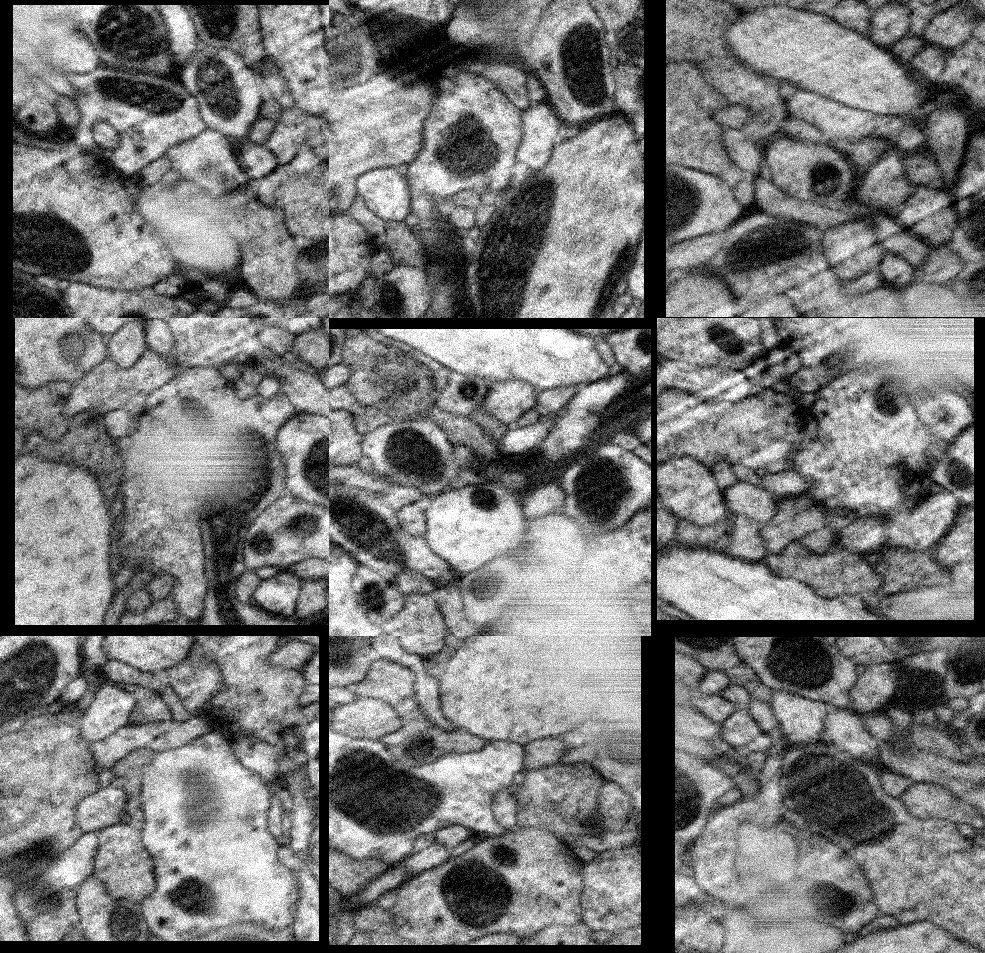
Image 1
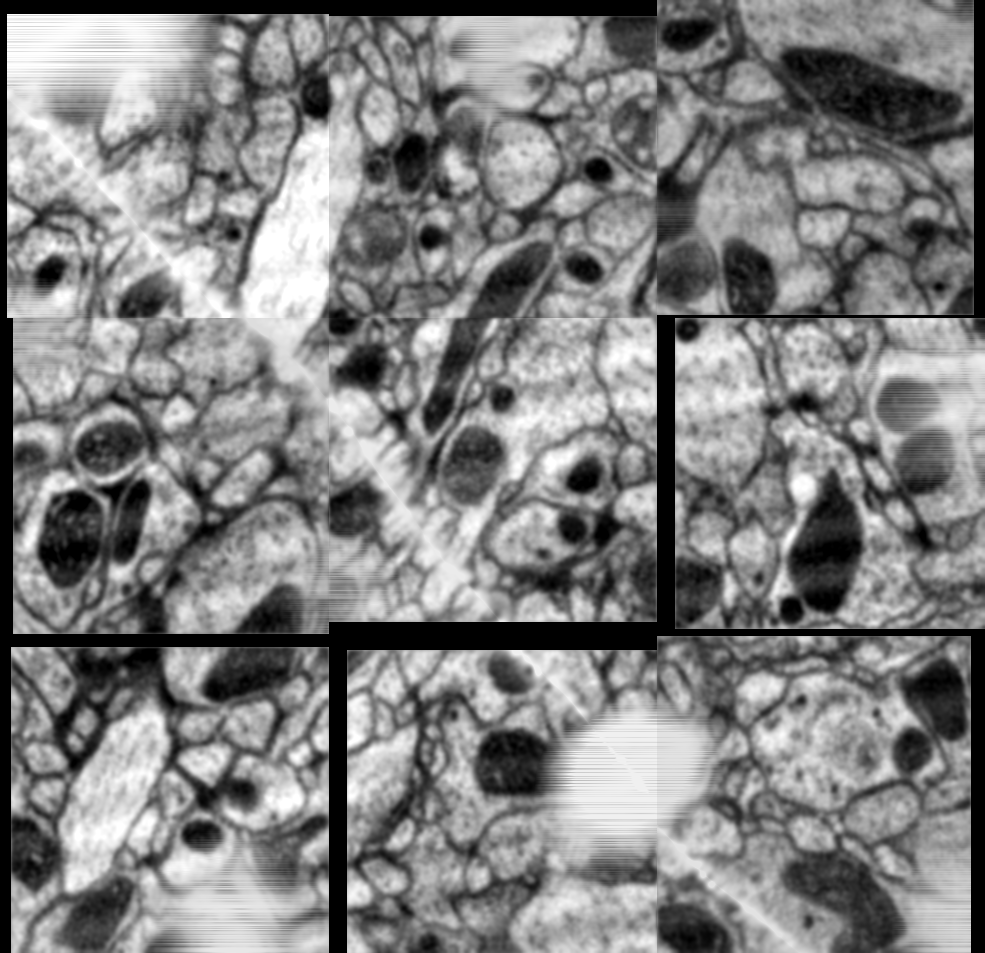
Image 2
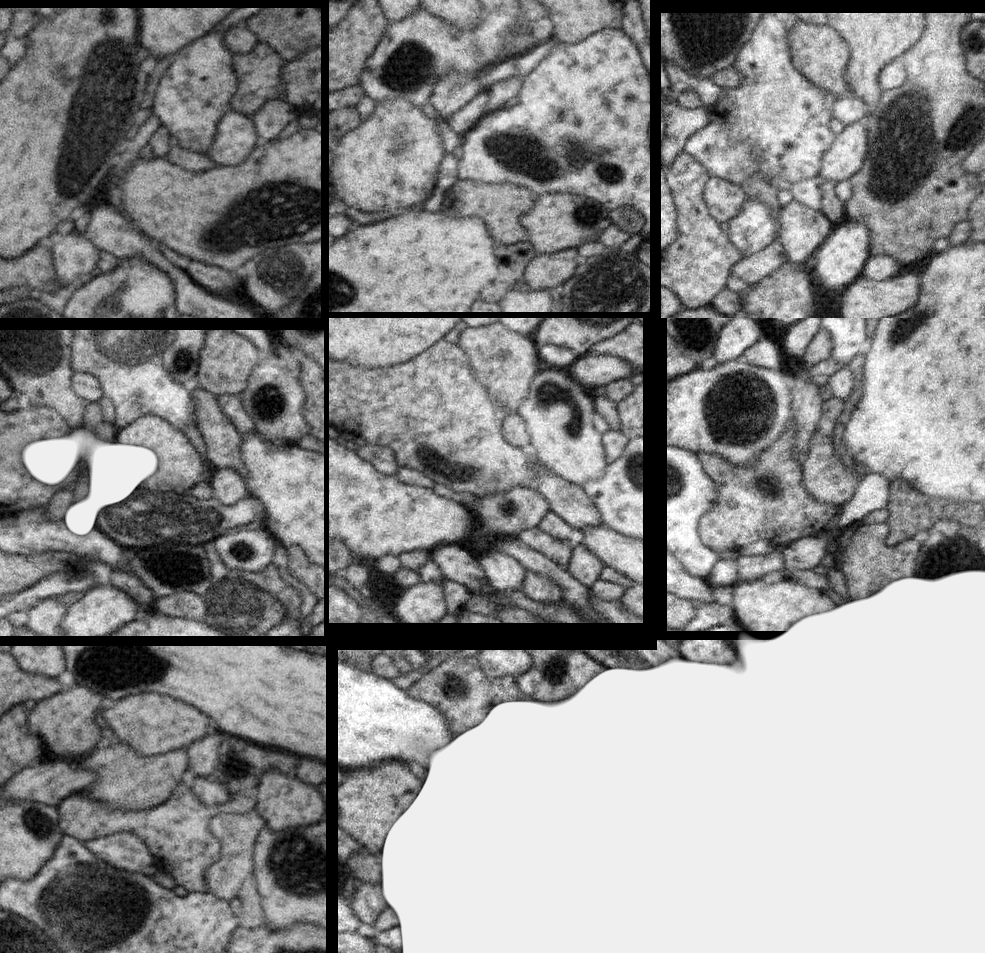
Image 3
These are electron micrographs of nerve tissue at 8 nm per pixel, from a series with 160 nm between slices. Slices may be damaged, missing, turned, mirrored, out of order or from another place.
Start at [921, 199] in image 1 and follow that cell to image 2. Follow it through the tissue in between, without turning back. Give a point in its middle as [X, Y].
[249, 726]

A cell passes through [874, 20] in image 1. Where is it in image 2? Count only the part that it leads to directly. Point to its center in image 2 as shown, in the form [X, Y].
[43, 759]

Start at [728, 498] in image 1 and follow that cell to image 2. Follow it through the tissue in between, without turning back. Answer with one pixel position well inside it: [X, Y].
[198, 208]

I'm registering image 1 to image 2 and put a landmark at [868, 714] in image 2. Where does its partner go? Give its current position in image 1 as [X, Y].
[233, 859]

